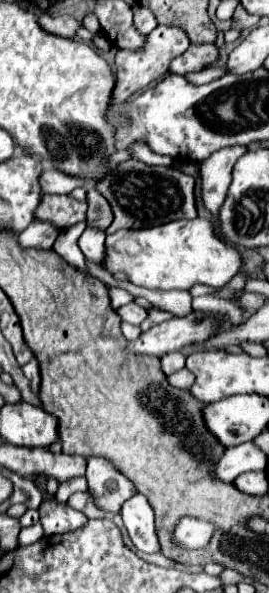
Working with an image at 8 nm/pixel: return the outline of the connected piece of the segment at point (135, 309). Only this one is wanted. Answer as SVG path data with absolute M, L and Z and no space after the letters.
M127 303L117 309L117 315L121 317L121 321L127 321L131 325L139 325L147 317L147 311L135 303Z

